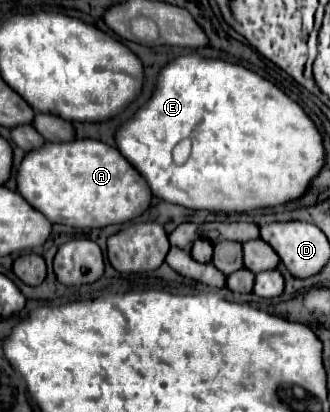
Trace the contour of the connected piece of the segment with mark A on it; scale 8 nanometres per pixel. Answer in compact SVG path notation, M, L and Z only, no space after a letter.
M74 139L68 143L46 141L40 149L28 151L16 173L16 189L48 221L70 225L76 229L96 229L130 221L138 217L144 209L148 209L152 199L144 177L134 167L130 167L130 163L120 155L120 151L94 139Z

